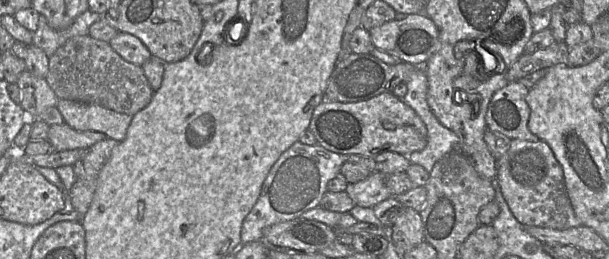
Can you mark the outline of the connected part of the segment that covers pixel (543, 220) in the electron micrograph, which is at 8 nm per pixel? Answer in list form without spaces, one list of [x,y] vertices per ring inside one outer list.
[[[512,139],[508,151],[497,159],[496,180],[511,212],[524,226],[567,229],[581,225],[566,192],[562,166],[545,141]]]

